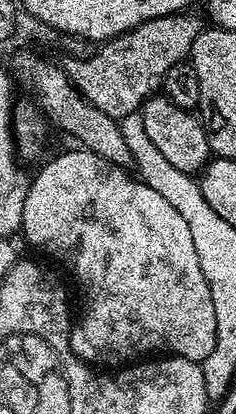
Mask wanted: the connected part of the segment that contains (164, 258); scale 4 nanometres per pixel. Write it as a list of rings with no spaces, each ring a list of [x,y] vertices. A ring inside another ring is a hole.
[[[76,149],[67,150],[52,160],[51,186],[28,185],[21,227],[22,237],[27,237],[28,244],[64,262],[83,289],[83,311],[80,314],[78,311],[71,328],[73,352],[82,362],[99,368],[119,368],[144,356],[174,356],[203,363],[209,352],[213,352],[213,344],[217,344],[217,316],[213,312],[213,296],[205,272],[201,272],[201,260],[197,260],[197,248],[193,248],[189,224],[185,224],[169,200],[153,192],[142,180],[132,177],[125,182],[121,178],[123,168],[99,158],[92,151]],[[93,174],[97,182],[91,182]],[[95,196],[115,198],[109,204],[113,206],[111,214],[107,214],[109,220],[95,220],[99,218],[99,214],[93,214],[95,202],[91,202],[91,198]],[[119,216],[127,218],[129,232],[115,232],[117,226],[113,224],[119,222],[115,220]]]

